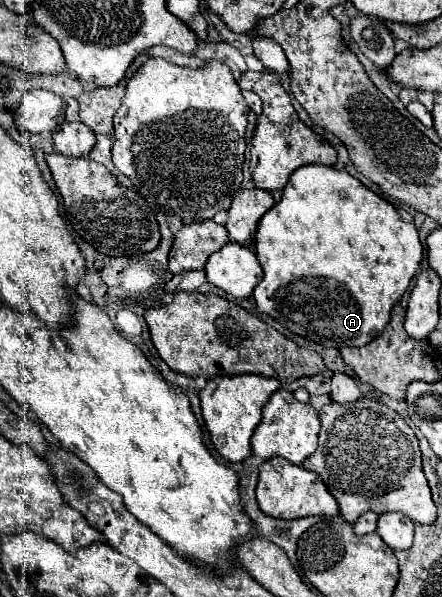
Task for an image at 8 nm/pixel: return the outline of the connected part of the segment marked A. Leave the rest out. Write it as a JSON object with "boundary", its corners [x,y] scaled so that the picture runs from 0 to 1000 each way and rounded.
{"boundary":[[[697,275],[674,281],[652,308],[638,318],[638,332],[633,338],[624,338],[584,372],[584,389],[579,389],[579,425],[584,436],[597,449],[597,466],[593,472],[575,482],[575,499],[579,499],[579,513],[593,526],[606,526],[615,533],[624,533],[633,543],[643,543],[656,556],[679,559],[683,566],[729,576],[729,580],[751,580],[751,583],[769,583],[769,580],[824,580],[833,573],[842,573],[882,539],[882,519],[887,513],[910,499],[910,492],[919,489],[919,482],[928,479],[928,469],[937,466],[941,452],[950,449],[955,439],[955,405],[946,395],[946,385],[932,372],[910,369],[910,362],[900,358],[900,352],[869,332],[860,332],[851,322],[833,318],[814,302],[805,302],[801,295],[792,295],[778,285],[760,285],[756,278],[729,278],[729,275]]]}

